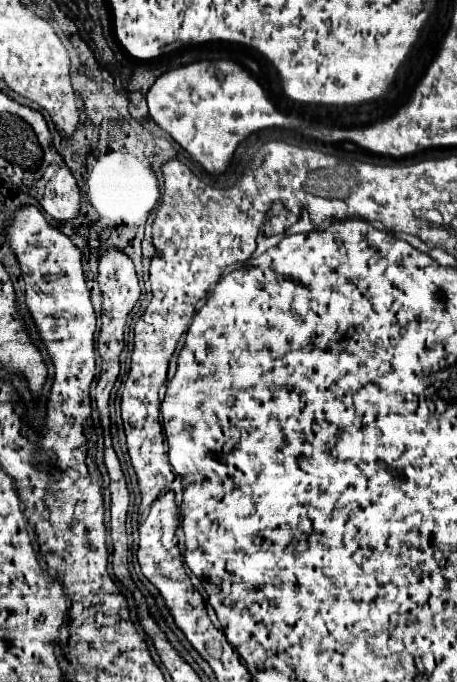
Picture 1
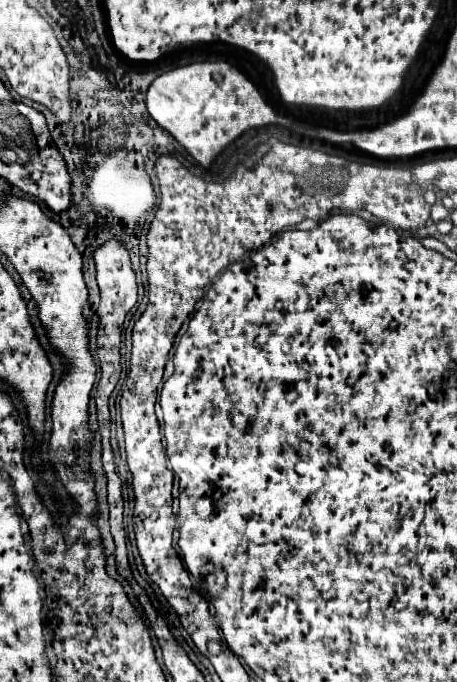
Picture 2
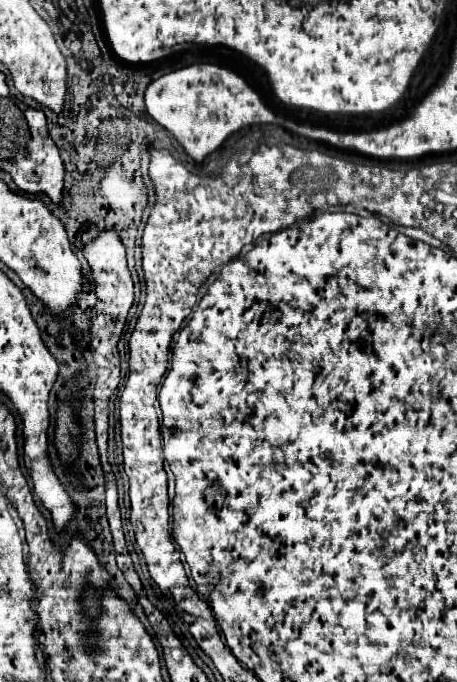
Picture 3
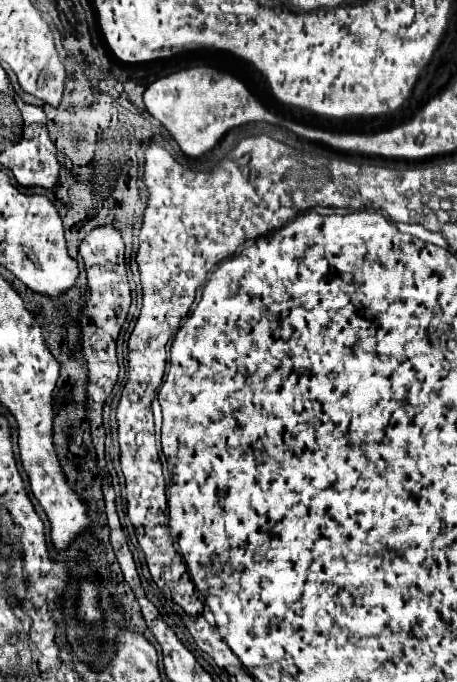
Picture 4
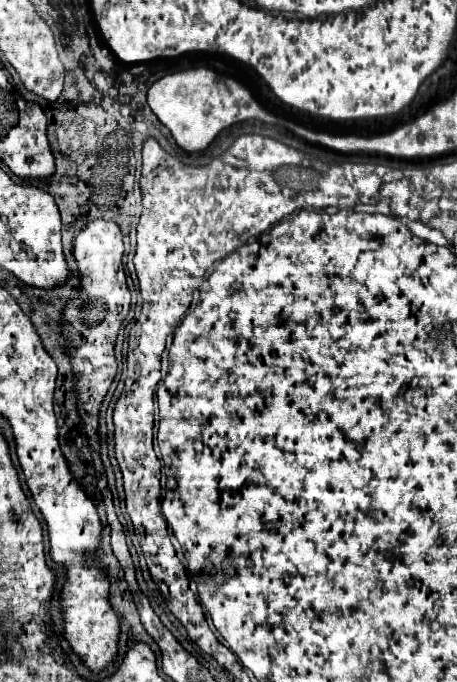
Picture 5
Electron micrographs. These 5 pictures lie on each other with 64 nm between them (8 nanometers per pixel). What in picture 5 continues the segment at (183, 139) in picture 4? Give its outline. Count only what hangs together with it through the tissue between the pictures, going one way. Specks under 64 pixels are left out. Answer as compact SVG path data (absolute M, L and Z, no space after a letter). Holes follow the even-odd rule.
M204 66L166 74L158 82L154 82L148 90L148 106L172 132L176 144L188 152L204 150L220 130L236 122L254 118L262 122L274 120L274 116L256 102L256 97L242 82Z

